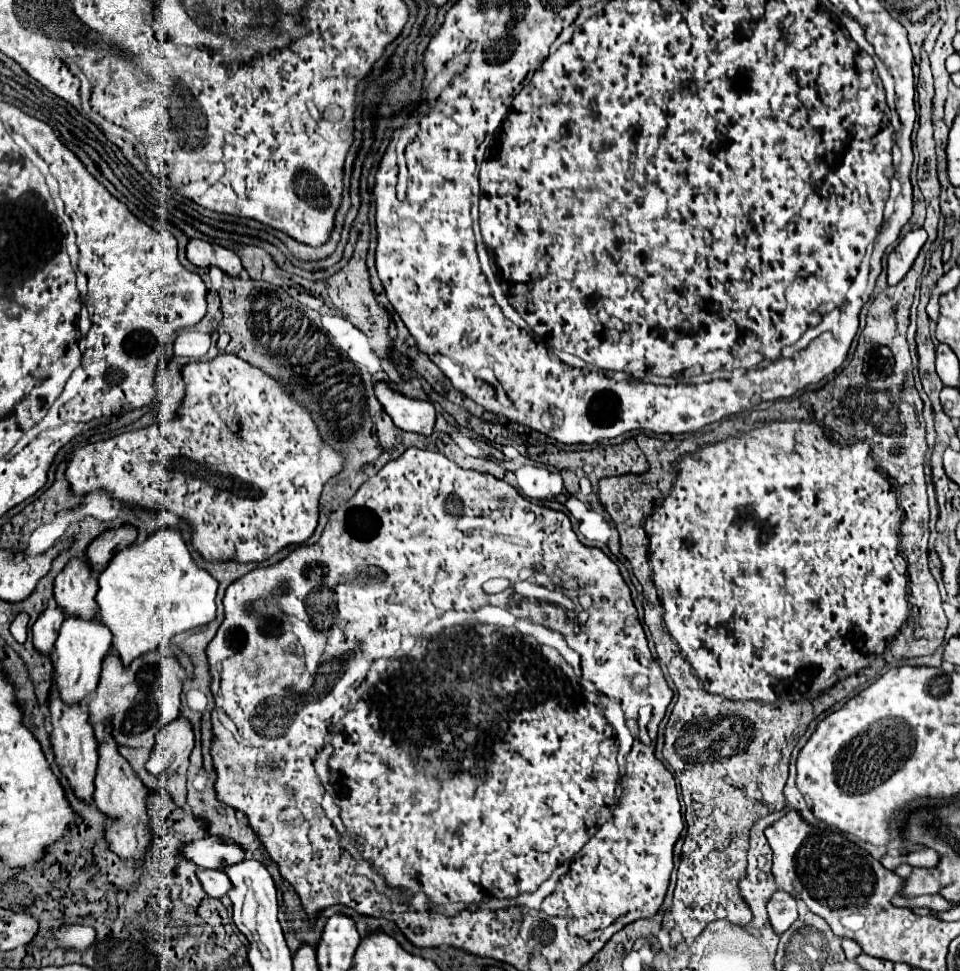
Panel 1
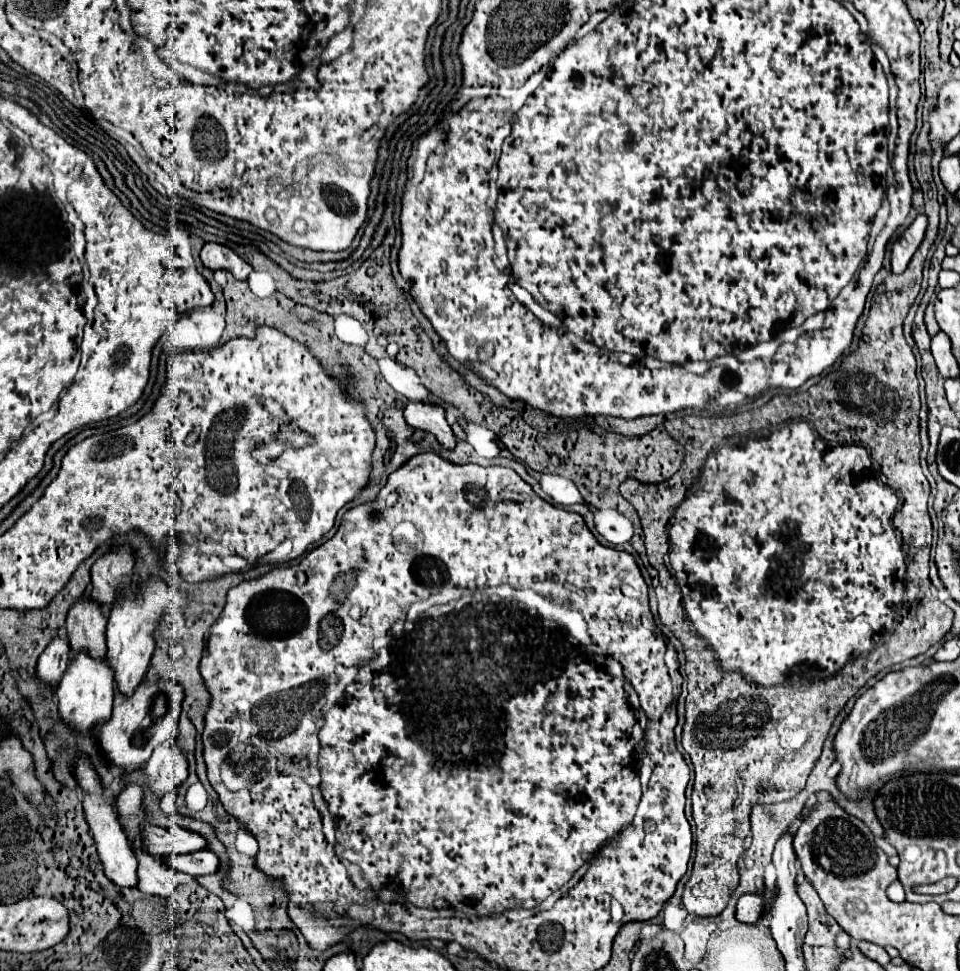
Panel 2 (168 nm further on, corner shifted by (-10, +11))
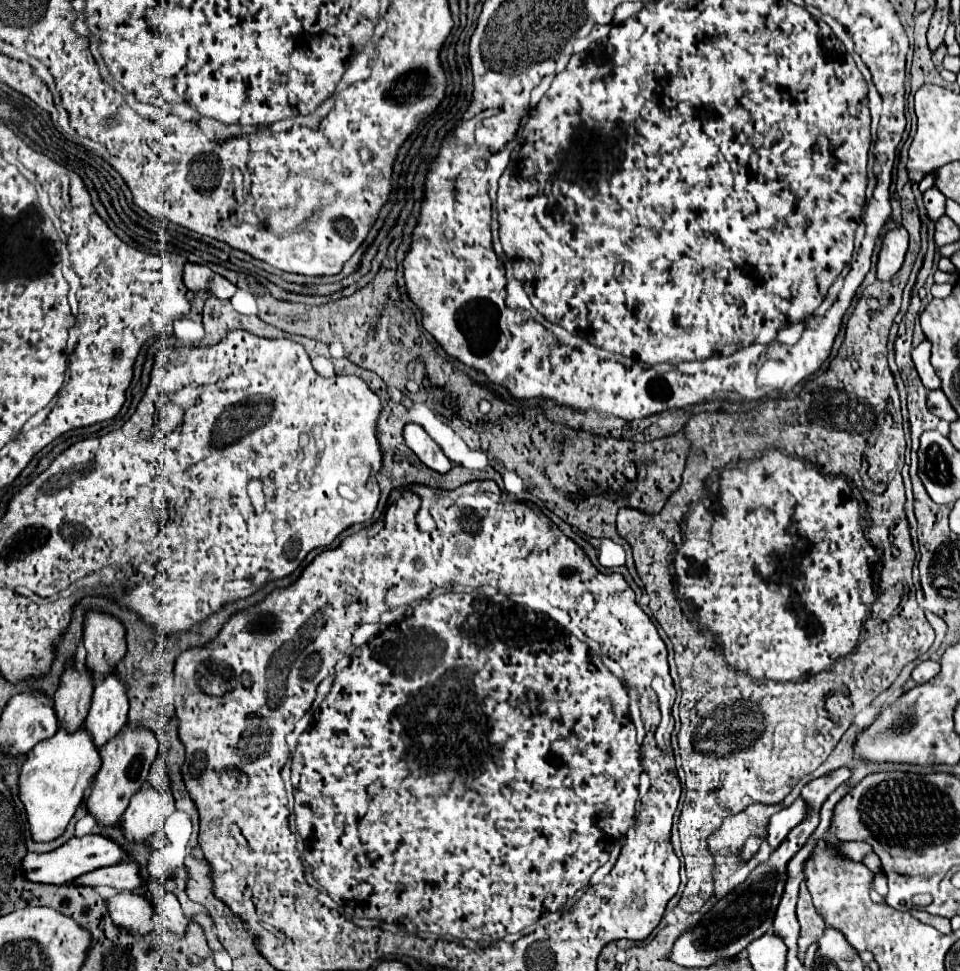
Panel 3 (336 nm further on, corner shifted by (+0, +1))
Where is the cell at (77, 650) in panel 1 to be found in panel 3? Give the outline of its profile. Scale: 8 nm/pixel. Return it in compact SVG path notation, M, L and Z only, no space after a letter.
M85 725L75 731L57 727L53 737L43 739L33 747L19 775L19 797L25 803L35 841L51 841L65 831L79 803L89 797L99 765L101 759L97 747L91 741L91 733L87 733Z

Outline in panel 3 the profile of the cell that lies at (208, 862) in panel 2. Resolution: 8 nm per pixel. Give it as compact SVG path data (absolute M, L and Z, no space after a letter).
M127 861L127 863L119 863L113 867L101 867L91 873L85 873L79 879L75 879L75 883L91 885L91 887L107 885L117 891L133 891L133 889L145 885L145 879L139 873L139 863Z

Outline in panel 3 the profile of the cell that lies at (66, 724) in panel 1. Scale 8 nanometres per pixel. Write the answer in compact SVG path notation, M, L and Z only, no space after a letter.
M131 891L129 893L115 893L107 901L107 909L109 909L115 925L127 927L133 933L145 935L153 929L151 905L145 897L141 897L137 893L131 893Z

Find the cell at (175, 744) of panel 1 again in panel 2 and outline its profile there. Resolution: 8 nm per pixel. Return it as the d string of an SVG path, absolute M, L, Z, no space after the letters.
M169 739L157 747L145 765L145 787L161 801L167 793L175 793L177 787L187 779L187 761L179 751L177 741Z

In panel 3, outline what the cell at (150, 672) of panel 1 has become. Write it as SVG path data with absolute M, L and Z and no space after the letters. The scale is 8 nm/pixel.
M131 723L125 725L125 729L119 731L119 737L113 737L99 749L101 755L101 767L95 775L91 795L87 799L87 809L91 815L95 815L97 823L101 825L115 825L121 821L121 815L125 813L133 793L141 787L141 783L147 779L149 769L153 761L157 759L159 743L153 729L131 729Z

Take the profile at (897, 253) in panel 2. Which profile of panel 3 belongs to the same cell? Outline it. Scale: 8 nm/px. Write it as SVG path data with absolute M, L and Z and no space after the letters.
M897 227L885 235L883 247L879 251L879 261L877 261L879 281L889 281L901 269L903 257L907 253L907 245L909 245L909 235L905 227Z

